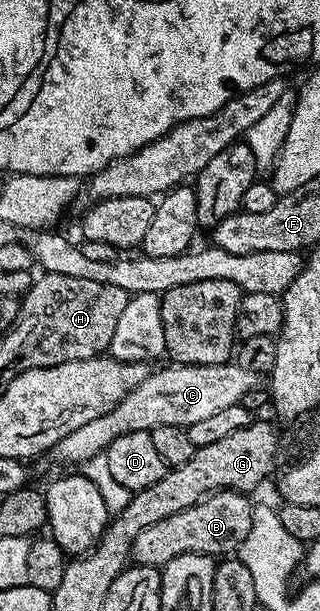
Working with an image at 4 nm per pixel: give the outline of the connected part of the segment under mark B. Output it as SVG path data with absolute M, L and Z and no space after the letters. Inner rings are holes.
M235 489L210 494L194 507L186 507L186 511L178 511L178 515L170 515L170 519L162 519L162 523L154 523L154 527L141 531L138 539L132 541L131 560L138 565L162 567L170 563L170 559L178 559L178 555L187 553L235 554L250 533L253 502L248 500L245 494Z

